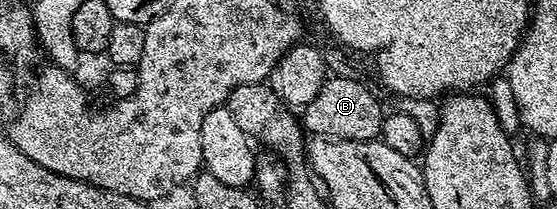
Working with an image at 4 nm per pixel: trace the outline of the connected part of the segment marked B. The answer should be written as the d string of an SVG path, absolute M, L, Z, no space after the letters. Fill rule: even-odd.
M333 74L326 80L323 90L319 90L319 95L303 109L303 128L317 138L375 140L380 137L386 115L386 109L381 109L376 94L363 81Z

